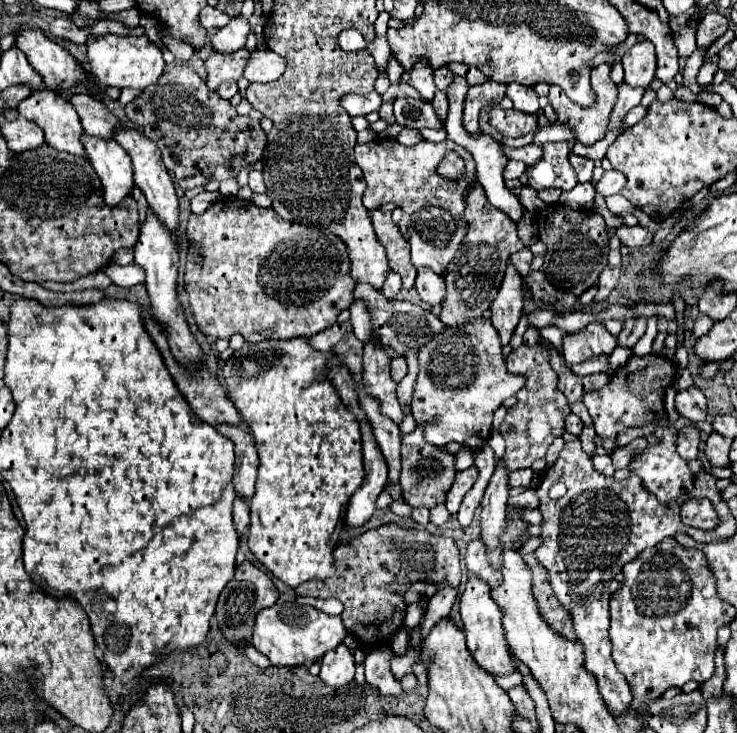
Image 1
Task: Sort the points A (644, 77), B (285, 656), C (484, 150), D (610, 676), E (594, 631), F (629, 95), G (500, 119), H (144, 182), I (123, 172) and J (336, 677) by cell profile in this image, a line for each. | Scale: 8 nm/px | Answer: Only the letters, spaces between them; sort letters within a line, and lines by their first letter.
A
B
C
D E
F
G
H
I
J

